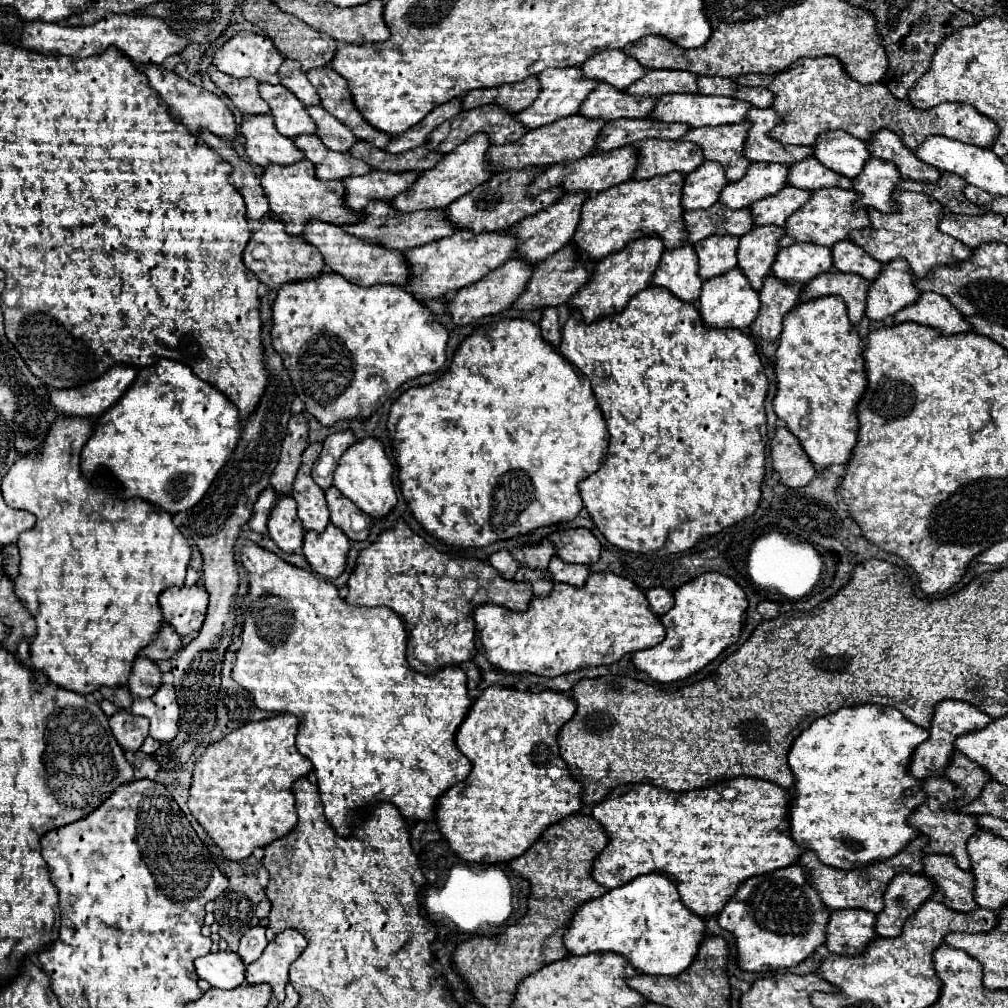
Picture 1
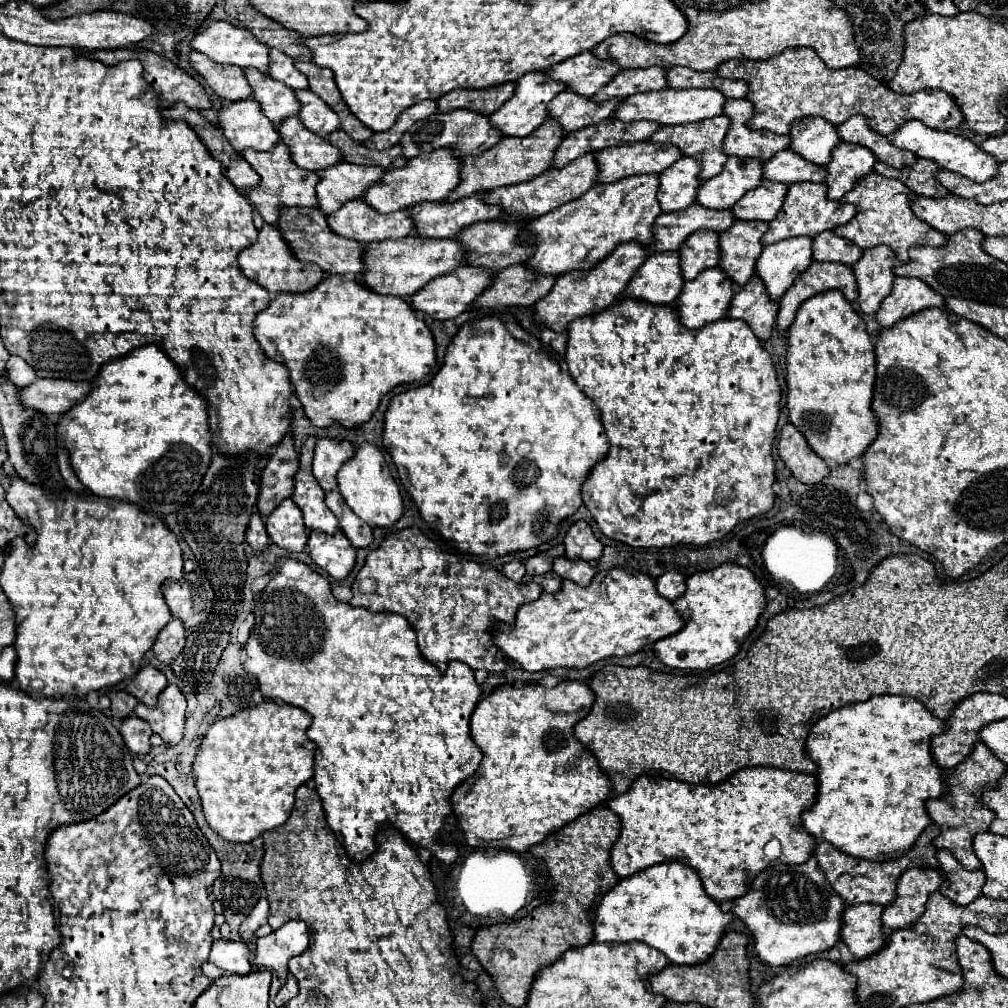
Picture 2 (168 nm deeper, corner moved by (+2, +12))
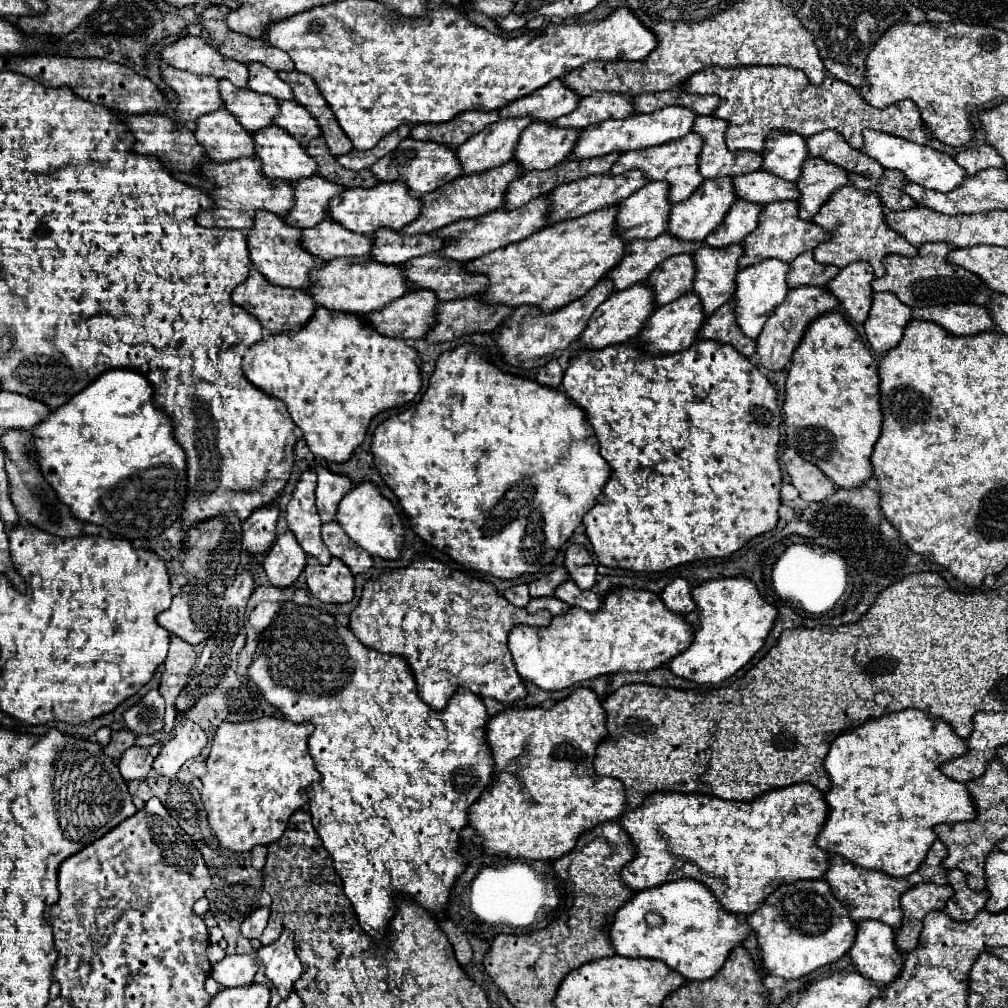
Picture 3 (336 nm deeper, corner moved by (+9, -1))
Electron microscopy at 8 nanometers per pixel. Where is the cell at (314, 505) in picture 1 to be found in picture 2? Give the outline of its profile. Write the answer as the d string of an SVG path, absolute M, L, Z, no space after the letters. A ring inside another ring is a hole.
M309 436L299 452L299 470L295 474L293 502L301 508L307 528L333 534L339 528L339 522L335 514L331 514L331 510L325 506L325 492L311 474L313 448L315 448L315 438Z

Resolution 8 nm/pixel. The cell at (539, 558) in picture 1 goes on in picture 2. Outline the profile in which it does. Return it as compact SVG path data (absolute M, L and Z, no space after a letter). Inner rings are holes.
M563 544L551 548L551 550L545 550L545 552L539 552L531 558L525 560L525 568L527 568L527 574L529 576L535 576L535 574L545 574L551 570L551 564L553 564L553 558L557 556L563 556L565 554L565 548Z

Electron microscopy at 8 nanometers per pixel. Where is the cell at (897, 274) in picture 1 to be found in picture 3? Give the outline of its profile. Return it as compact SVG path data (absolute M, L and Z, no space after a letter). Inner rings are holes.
M858 261L840 269L840 273L826 285L856 323L864 323L868 317L872 305L872 279L874 271L870 263Z

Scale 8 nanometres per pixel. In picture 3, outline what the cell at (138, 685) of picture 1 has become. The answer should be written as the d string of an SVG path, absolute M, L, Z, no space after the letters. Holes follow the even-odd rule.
M152 689L144 699L124 713L124 723L134 735L152 735L164 729L164 699Z

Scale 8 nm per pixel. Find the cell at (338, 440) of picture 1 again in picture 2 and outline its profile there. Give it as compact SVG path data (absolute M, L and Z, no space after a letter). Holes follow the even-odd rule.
M333 438L317 440L313 458L313 476L323 490L337 488L335 474L339 466L351 456L353 456L353 444L347 440L333 440Z

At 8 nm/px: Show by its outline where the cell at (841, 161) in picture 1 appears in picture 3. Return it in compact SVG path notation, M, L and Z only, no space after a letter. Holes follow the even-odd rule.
M780 133L774 139L766 139L766 147L762 151L762 171L768 171L784 181L796 181L806 157L808 147L804 137L796 133Z

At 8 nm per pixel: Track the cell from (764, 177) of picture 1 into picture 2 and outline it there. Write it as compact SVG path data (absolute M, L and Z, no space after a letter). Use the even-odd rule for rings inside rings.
M729 158L721 174L701 182L697 202L715 210L731 208L745 192L761 182L763 162L759 158Z

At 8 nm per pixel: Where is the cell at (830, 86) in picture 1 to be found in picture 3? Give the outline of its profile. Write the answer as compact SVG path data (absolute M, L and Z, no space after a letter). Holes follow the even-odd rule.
M706 67L690 75L682 83L682 89L688 93L714 93L720 97L720 105L712 115L728 123L726 145L730 151L760 153L764 149L766 135L772 129L792 131L804 137L832 129L838 131L852 149L862 149L862 129L884 131L920 145L932 139L932 135L924 129L916 103L906 99L884 109L876 109L868 105L852 85L826 77L822 85L814 87L802 71L792 67Z

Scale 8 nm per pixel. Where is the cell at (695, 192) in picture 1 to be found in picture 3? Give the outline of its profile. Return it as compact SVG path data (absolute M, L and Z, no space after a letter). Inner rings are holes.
M654 181L618 205L616 227L620 227L620 235L628 241L654 239L666 231L668 215L668 183Z

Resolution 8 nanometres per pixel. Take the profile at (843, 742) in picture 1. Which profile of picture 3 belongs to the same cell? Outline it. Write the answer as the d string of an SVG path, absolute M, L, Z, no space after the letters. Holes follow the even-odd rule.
M904 709L870 719L858 729L840 735L824 759L832 789L826 793L830 813L822 833L816 839L818 847L830 855L842 855L860 867L878 869L892 877L906 877L914 873L936 841L936 825L976 819L976 807L966 785L952 781L940 771L942 763L948 763L966 751L966 741L958 737L952 727L944 723L944 719L940 721L938 717L930 717L920 709Z

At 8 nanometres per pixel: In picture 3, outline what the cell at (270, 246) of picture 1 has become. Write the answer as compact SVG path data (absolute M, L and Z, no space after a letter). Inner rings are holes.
M252 269L250 277L234 289L232 303L244 307L252 317L256 317L262 323L262 327L268 333L284 333L284 331L300 329L300 327L304 327L308 317L312 317L314 311L316 311L316 305L314 305L312 297L306 291L302 291L302 289L284 289L284 287L270 285L264 277L258 275L256 269Z

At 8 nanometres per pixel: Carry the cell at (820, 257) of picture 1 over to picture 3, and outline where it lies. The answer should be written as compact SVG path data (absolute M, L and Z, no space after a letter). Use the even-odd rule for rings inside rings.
M768 259L764 263L752 265L748 269L740 269L736 275L736 291L734 291L734 299L736 299L736 325L740 327L740 331L750 337L756 339L768 319L768 315L784 301L786 293L788 293L788 283L786 283L786 275L788 275L788 263L780 263L776 259Z

